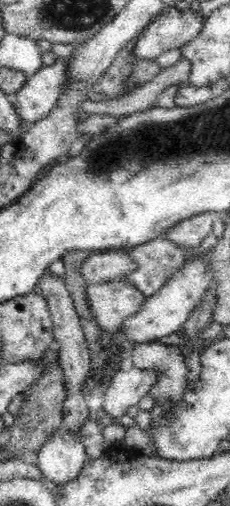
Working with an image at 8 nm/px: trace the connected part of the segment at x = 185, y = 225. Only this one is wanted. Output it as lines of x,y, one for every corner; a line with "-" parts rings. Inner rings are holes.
200,213
189,219
184,219
173,225
167,231
169,240
174,241
179,247
186,247
190,251
197,251
201,241
212,232
213,217
211,213

